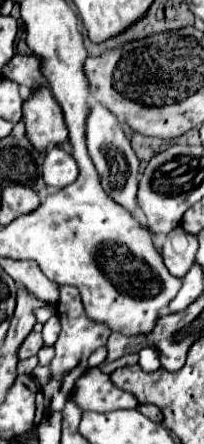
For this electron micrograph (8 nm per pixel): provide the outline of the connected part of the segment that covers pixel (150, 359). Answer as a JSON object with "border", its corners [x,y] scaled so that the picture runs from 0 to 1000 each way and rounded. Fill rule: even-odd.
{"border":[[[691,786],[681,791],[681,822],[701,836],[721,840],[750,840],[779,831],[779,809],[770,809],[770,795],[750,786]]]}

